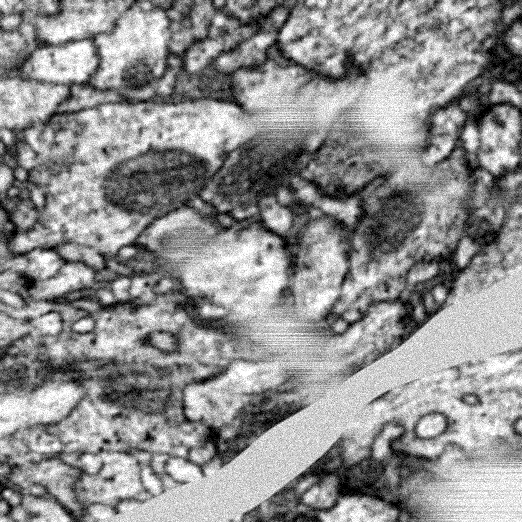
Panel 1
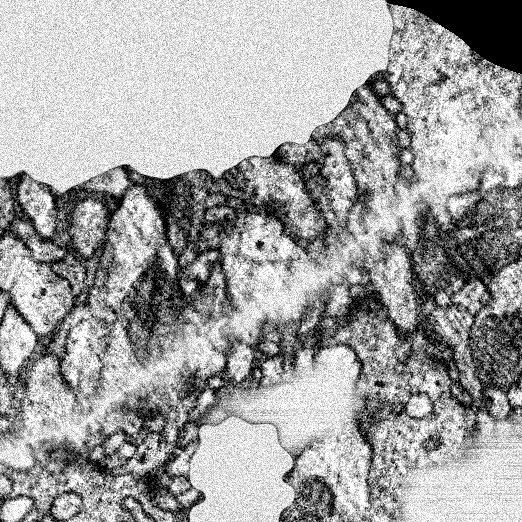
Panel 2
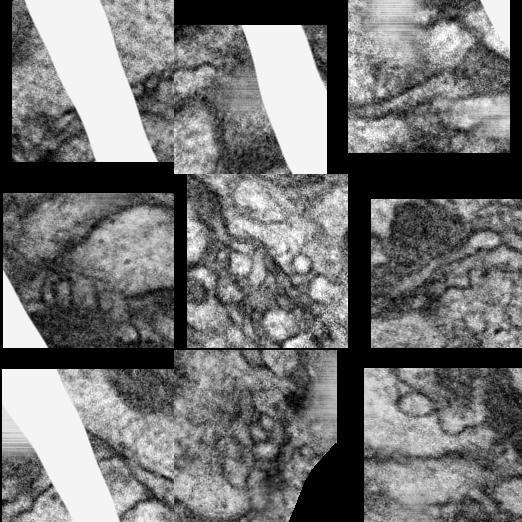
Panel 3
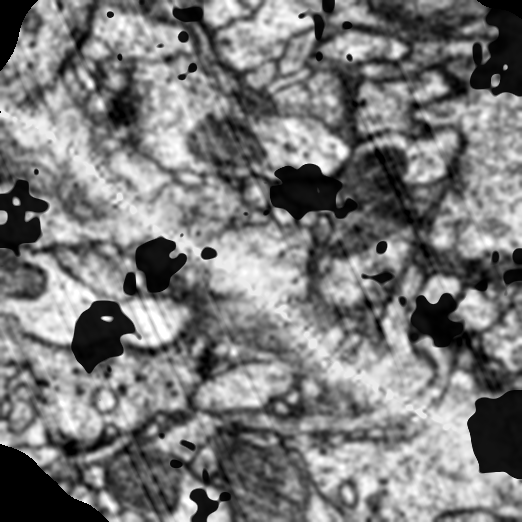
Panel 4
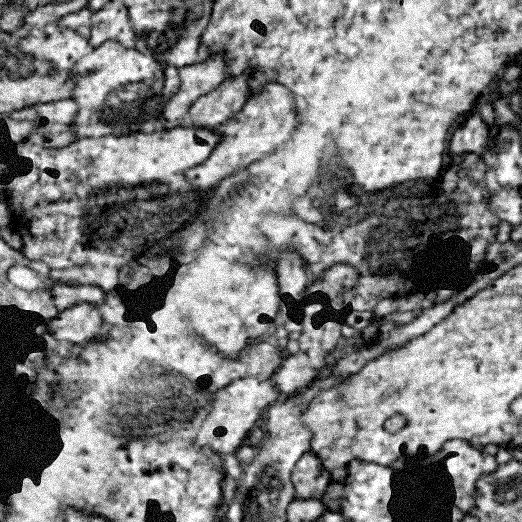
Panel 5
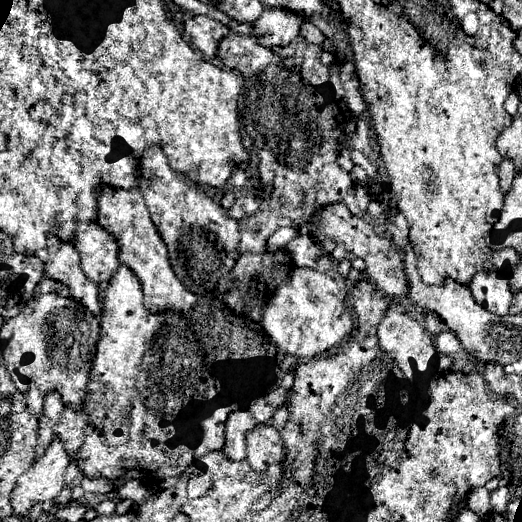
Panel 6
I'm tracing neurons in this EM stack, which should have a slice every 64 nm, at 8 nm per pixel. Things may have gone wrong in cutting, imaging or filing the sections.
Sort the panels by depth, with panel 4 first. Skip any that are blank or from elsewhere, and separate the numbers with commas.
4, 2, 3, 1, 5, 6

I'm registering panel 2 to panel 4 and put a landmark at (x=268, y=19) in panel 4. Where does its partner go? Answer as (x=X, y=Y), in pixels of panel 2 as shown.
(x=18, y=280)

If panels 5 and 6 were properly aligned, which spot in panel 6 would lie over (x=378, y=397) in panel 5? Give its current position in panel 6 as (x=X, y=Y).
(x=433, y=197)

